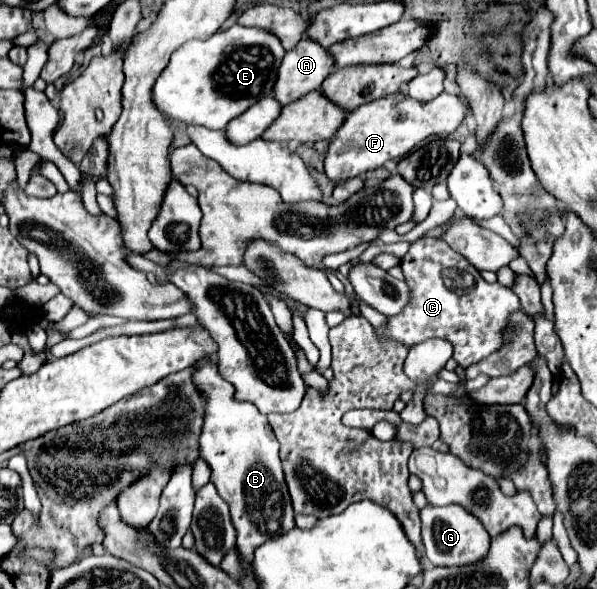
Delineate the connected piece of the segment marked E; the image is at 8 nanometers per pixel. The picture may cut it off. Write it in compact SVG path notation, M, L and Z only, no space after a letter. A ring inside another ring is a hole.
M233 25L207 39L193 39L181 45L153 87L153 101L169 121L223 129L253 103L273 93L275 65L279 69L285 49L277 35L259 29Z

